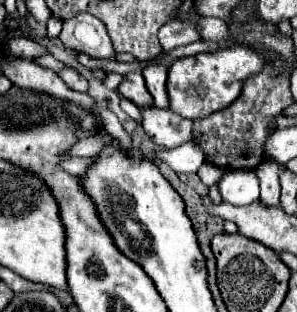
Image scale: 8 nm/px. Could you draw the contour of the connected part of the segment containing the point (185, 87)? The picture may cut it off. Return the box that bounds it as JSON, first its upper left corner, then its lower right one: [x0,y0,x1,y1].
[166,46,264,118]

